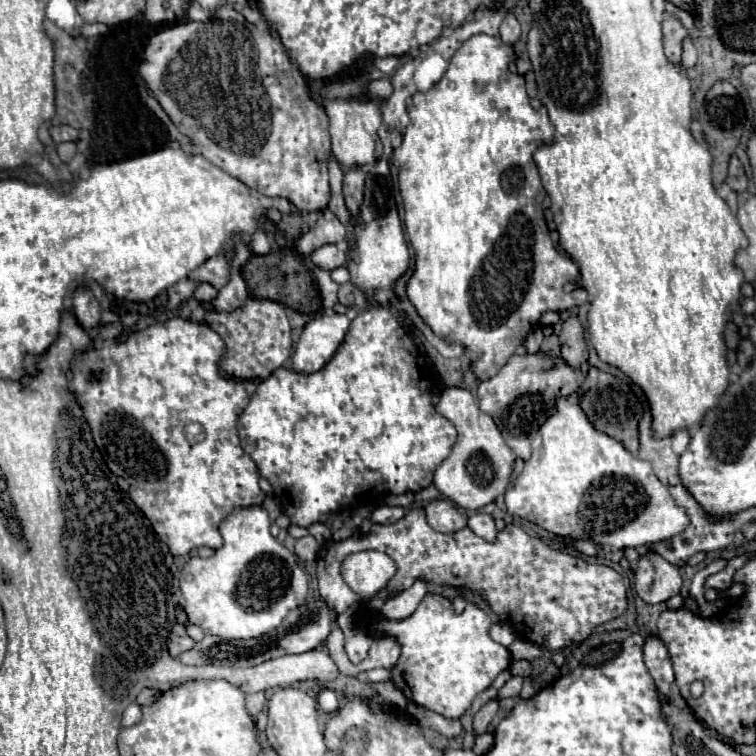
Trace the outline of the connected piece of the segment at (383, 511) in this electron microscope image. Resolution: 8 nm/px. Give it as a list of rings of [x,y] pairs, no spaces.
[[[382,505],[382,507],[378,507],[378,509],[370,515],[370,519],[372,519],[374,523],[396,523],[398,519],[402,519],[402,517],[404,517],[404,513],[406,513],[406,509],[404,509],[404,507],[390,507],[390,505]]]

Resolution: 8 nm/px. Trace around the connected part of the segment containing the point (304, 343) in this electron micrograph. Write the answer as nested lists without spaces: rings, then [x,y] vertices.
[[[340,313],[318,315],[312,319],[294,349],[292,363],[298,373],[316,373],[336,355],[338,347],[344,343],[352,319]]]

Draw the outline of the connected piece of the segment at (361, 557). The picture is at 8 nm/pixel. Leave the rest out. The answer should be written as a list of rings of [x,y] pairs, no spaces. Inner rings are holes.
[[[358,551],[354,555],[348,555],[342,563],[344,581],[366,601],[372,599],[372,595],[376,595],[394,573],[394,561],[380,551]]]

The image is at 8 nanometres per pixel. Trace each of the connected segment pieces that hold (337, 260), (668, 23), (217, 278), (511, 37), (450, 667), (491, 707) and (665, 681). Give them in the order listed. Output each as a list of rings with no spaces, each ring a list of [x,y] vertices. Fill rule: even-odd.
[[[324,245],[310,255],[312,263],[324,271],[334,271],[346,263],[346,253],[338,245]]]
[[[670,15],[662,21],[662,31],[664,31],[664,49],[666,49],[666,55],[670,61],[678,63],[680,61],[680,55],[682,55],[682,41],[684,37],[688,35],[688,29],[680,23],[678,17]]]
[[[220,257],[220,259],[208,259],[202,267],[198,267],[192,277],[198,279],[198,281],[208,281],[212,283],[216,289],[224,287],[230,279],[230,273],[228,273],[228,267],[230,267],[230,261]]]
[[[508,13],[508,15],[504,17],[504,21],[500,23],[500,37],[502,37],[502,41],[508,43],[508,45],[512,45],[512,43],[520,37],[520,23],[518,23],[518,19],[514,17],[514,13]]]
[[[426,595],[418,609],[404,621],[388,621],[382,615],[366,615],[362,625],[370,633],[392,635],[400,641],[402,655],[392,669],[394,685],[412,703],[444,717],[460,717],[470,707],[472,699],[488,689],[512,663],[510,651],[488,637],[490,617],[470,603],[462,615],[456,615],[450,601]]]
[[[488,701],[476,715],[474,715],[474,733],[486,733],[490,721],[494,719],[494,715],[498,713],[498,703],[496,701]]]
[[[650,635],[644,641],[644,663],[656,681],[658,693],[668,699],[668,689],[674,683],[674,669],[668,657],[668,647],[658,635]]]

